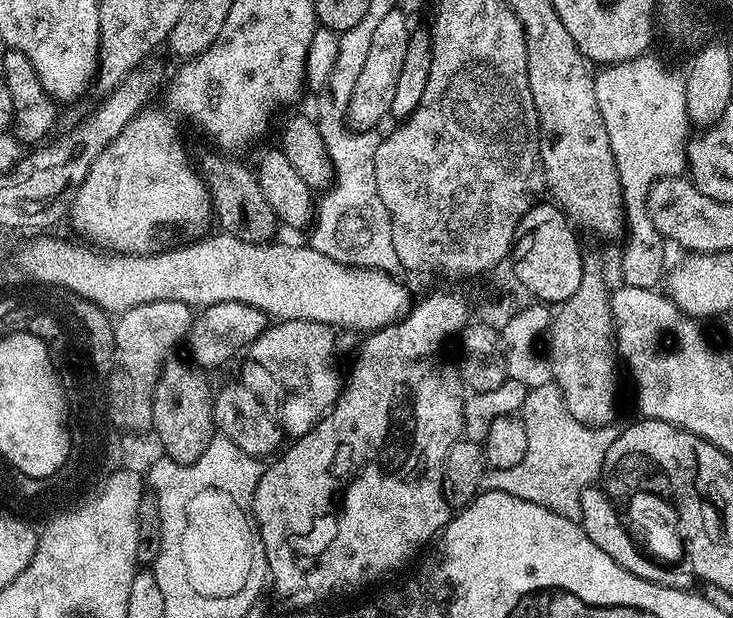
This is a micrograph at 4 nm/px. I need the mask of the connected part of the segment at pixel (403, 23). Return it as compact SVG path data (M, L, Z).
M395 8L388 12L373 31L369 53L366 54L362 71L354 84L354 91L348 107L347 123L357 131L367 131L377 127L376 124L391 113L394 102L395 87L398 86L399 71L406 58L406 46L409 44L411 29L405 16Z

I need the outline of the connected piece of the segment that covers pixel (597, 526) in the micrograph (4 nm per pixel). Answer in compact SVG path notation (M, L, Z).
M593 486L582 492L580 513L581 528L590 538L590 542L600 550L605 551L618 566L622 566L628 573L634 574L635 577L642 578L644 581L654 582L655 585L666 586L667 588L689 589L691 587L690 582L694 578L689 571L685 570L684 572L680 570L681 568L662 565L648 557L641 549L638 549L626 530L617 507L601 487Z

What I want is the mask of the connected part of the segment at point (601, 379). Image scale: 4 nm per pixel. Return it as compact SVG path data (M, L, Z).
M588 251L583 257L584 273L582 282L578 282L578 290L574 290L574 294L566 298L551 317L546 355L552 361L552 379L560 387L570 412L583 424L608 426L616 416L621 367L612 326L610 284L604 281L603 258Z

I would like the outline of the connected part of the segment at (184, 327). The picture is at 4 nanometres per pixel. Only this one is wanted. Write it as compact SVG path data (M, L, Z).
M174 300L146 302L119 313L117 320L120 321L116 320L114 324L114 352L118 357L119 367L124 367L125 374L136 379L133 380L135 387L156 387L156 380L160 377L160 371L164 369L164 361L173 355L172 347L187 337L193 319L193 305Z

